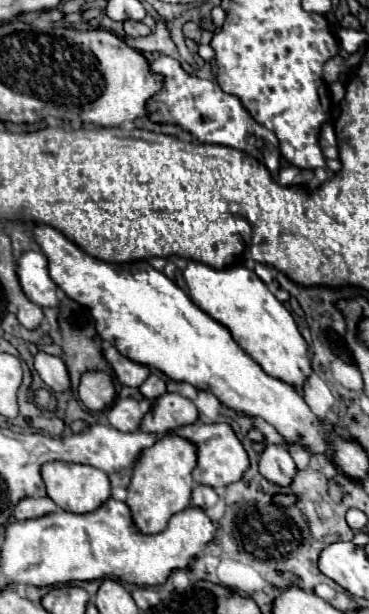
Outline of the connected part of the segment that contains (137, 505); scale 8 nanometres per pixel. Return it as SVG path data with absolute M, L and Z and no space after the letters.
M159 436L151 448L141 450L137 458L131 484L127 488L127 506L133 512L135 526L143 534L161 532L169 518L189 506L193 478L191 472L197 464L197 446L183 436Z

